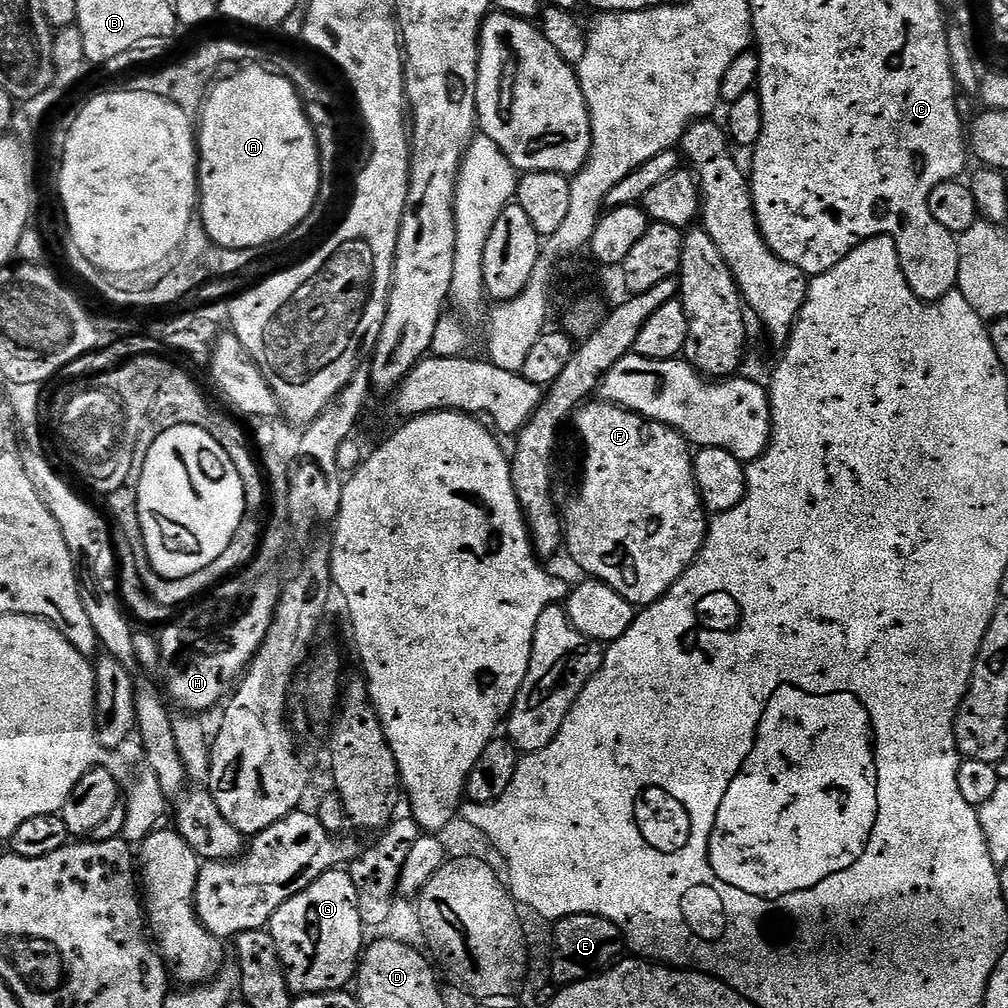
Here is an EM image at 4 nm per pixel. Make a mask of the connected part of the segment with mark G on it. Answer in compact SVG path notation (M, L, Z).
M333 870L322 874L318 882L306 886L302 894L292 896L274 914L270 931L278 946L280 961L286 974L288 989L297 997L316 996L320 992L347 989L358 975L358 965L366 948L366 927L359 914L359 896L348 870Z

